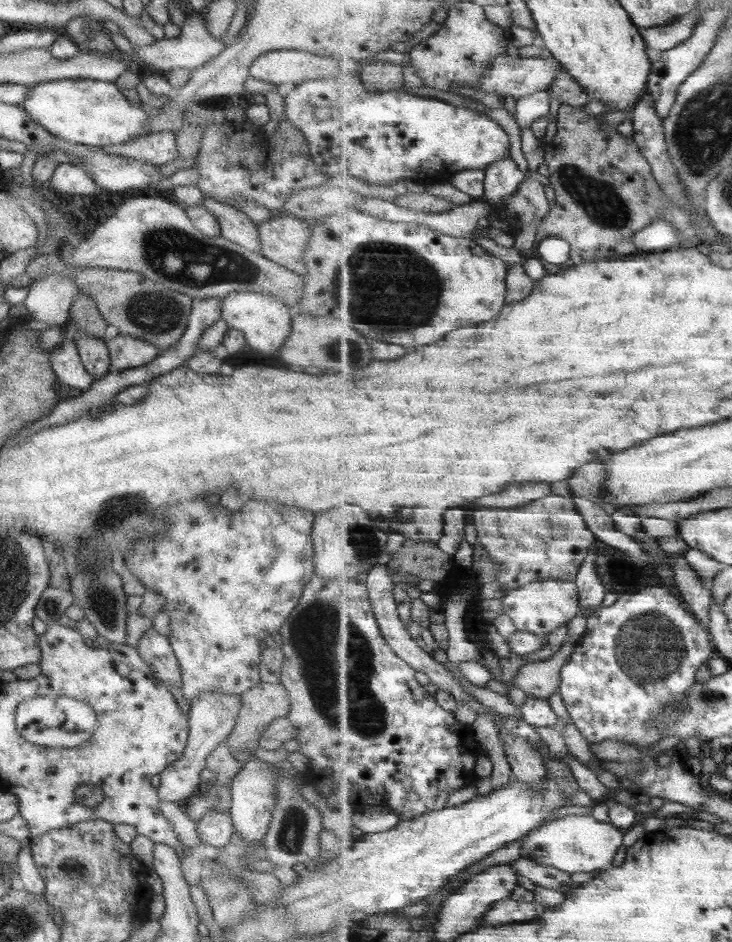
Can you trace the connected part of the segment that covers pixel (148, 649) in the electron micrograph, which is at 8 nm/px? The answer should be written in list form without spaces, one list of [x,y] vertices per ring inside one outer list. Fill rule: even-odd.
[[[152,626],[142,635],[137,650],[168,689],[182,690],[182,672],[168,637],[156,632]]]

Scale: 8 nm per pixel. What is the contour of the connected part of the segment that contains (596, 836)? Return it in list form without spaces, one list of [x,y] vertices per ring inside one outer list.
[[[567,815],[546,823],[544,826],[532,831],[530,835],[521,840],[521,857],[535,860],[546,866],[555,866],[564,872],[576,874],[576,872],[612,871],[620,862],[619,850],[624,848],[625,830],[612,823],[598,820],[594,815]]]

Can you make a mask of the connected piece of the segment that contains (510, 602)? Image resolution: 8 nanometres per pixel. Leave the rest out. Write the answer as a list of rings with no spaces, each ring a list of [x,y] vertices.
[[[560,579],[530,583],[508,592],[502,598],[505,614],[514,619],[520,631],[533,632],[540,635],[544,648],[548,646],[548,638],[546,636],[552,634],[554,630],[566,626],[581,613],[580,599],[577,582]]]

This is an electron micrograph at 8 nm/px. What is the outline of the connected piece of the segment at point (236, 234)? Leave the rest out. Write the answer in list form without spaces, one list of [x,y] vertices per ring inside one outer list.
[[[212,198],[202,201],[204,208],[217,216],[221,225],[221,236],[254,252],[260,252],[257,224],[235,206],[218,202]]]

